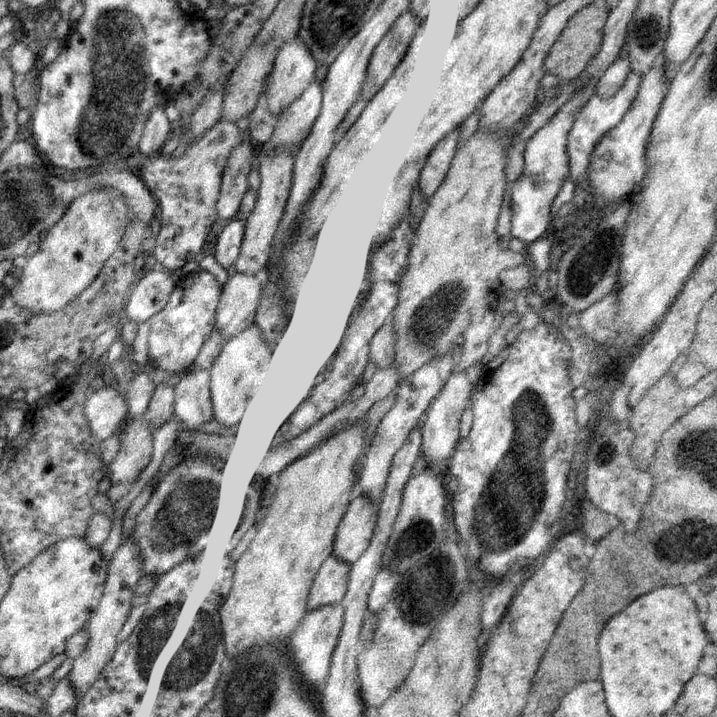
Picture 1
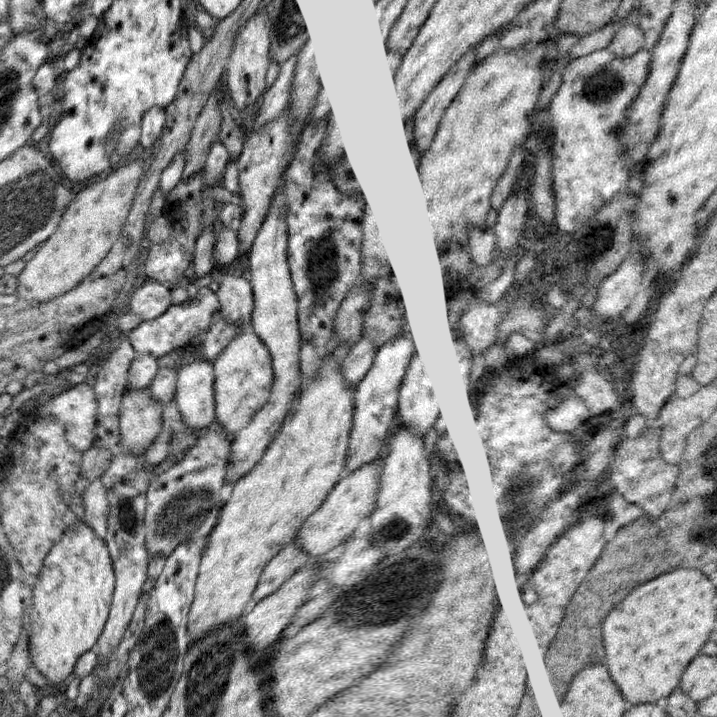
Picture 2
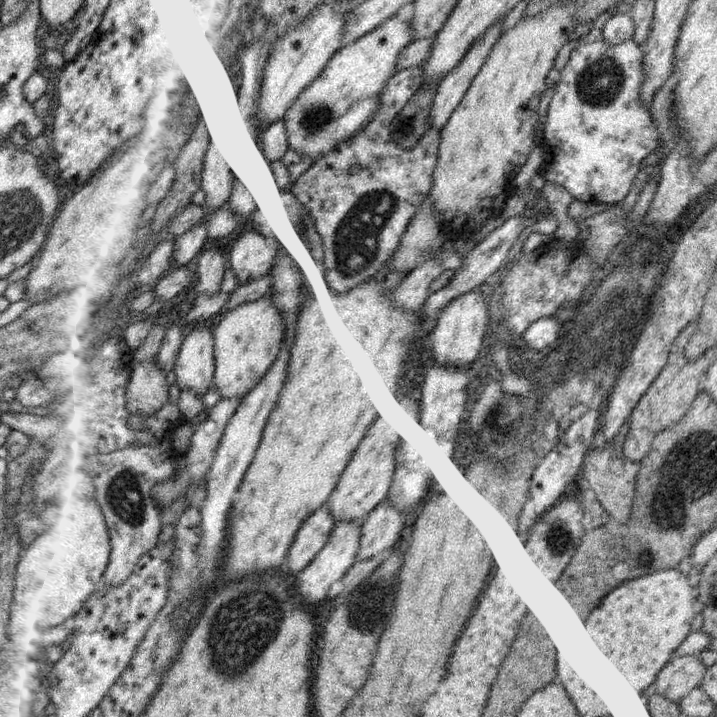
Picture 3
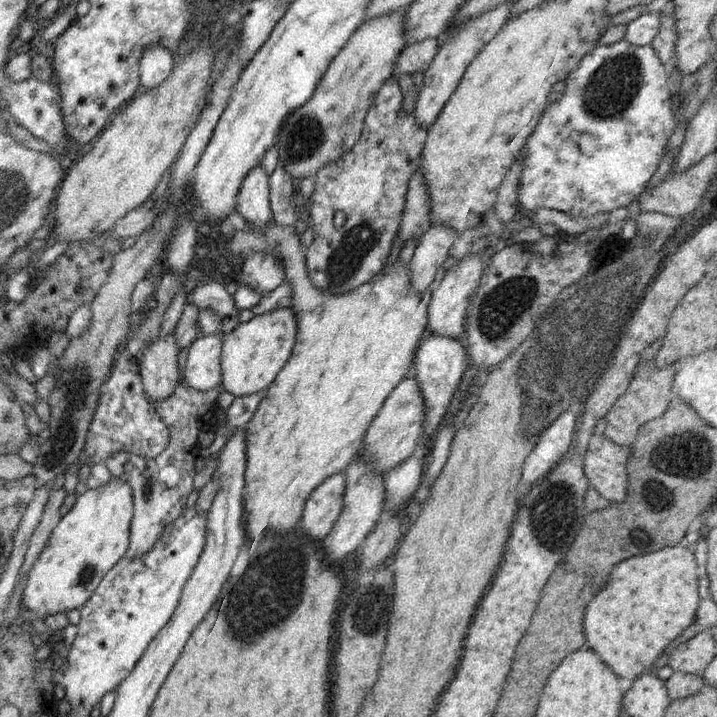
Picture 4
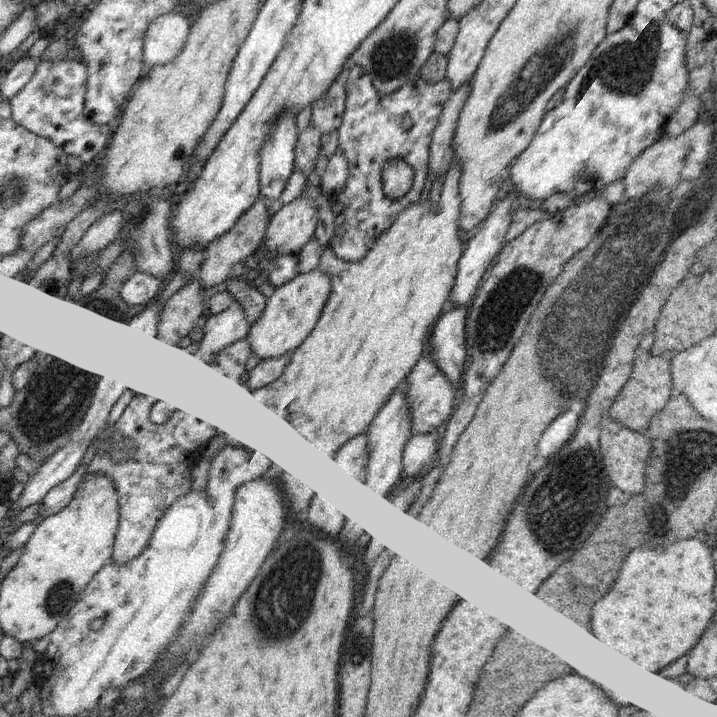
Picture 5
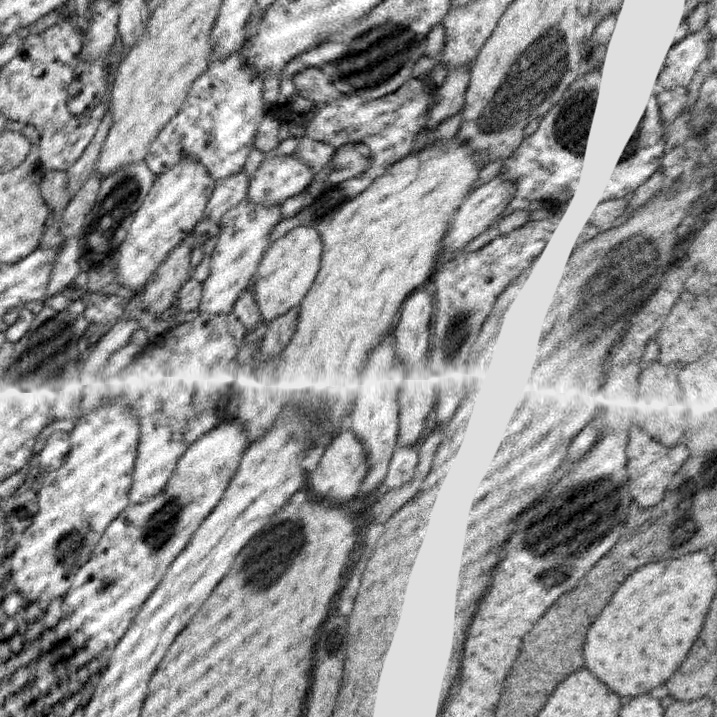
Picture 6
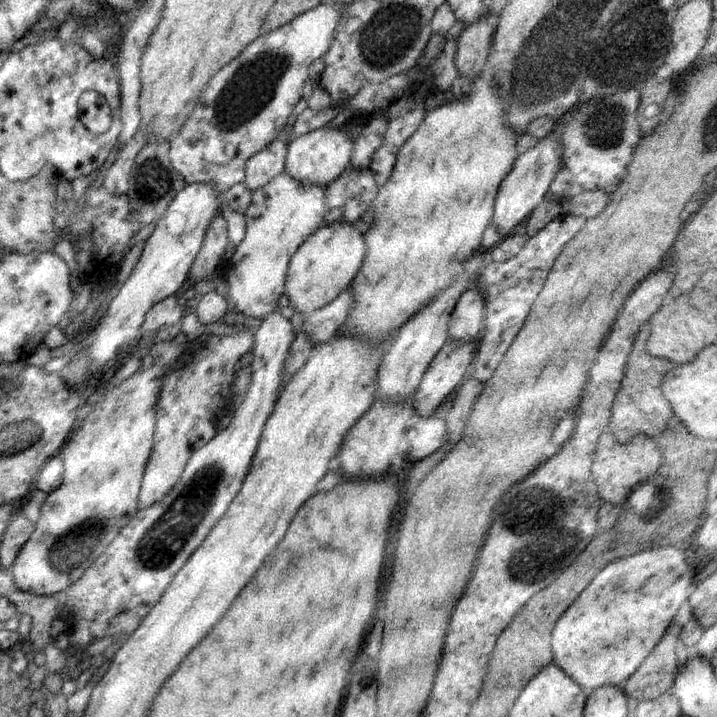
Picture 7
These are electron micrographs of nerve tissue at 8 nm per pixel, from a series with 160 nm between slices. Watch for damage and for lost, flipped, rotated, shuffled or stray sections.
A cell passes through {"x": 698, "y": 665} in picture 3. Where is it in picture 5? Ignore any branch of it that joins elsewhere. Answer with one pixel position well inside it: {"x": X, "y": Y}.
{"x": 709, "y": 657}

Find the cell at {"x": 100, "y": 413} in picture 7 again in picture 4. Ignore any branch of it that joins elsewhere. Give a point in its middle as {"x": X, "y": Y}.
{"x": 85, "y": 545}

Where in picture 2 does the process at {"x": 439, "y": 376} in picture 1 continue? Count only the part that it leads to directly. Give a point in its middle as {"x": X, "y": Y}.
{"x": 375, "y": 404}

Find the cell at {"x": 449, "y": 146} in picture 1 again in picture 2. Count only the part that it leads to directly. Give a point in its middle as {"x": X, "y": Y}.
{"x": 427, "y": 119}

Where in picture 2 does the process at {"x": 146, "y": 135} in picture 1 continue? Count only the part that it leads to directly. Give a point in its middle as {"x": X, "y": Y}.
{"x": 154, "y": 123}

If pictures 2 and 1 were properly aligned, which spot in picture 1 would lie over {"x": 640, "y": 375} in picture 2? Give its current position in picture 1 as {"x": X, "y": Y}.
{"x": 620, "y": 377}

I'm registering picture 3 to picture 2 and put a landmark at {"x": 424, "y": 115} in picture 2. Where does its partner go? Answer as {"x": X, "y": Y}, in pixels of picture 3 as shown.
{"x": 431, "y": 121}

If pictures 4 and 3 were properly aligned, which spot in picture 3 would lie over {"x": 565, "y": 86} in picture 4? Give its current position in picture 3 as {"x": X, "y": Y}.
{"x": 567, "y": 77}

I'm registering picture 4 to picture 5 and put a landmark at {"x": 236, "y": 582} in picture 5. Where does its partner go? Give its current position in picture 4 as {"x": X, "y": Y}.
{"x": 214, "y": 575}

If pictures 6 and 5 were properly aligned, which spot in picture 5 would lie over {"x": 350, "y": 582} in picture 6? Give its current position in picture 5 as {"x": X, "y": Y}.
{"x": 369, "y": 600}

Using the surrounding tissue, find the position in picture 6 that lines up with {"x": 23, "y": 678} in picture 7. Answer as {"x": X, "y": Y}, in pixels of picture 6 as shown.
{"x": 31, "y": 669}

